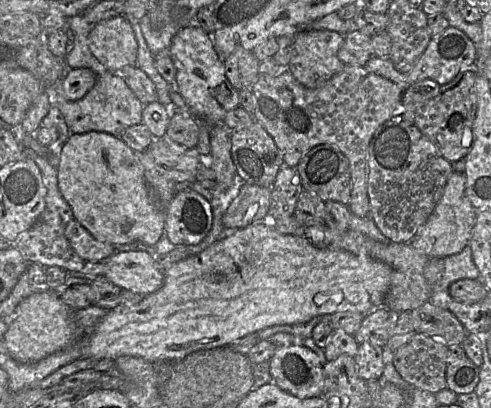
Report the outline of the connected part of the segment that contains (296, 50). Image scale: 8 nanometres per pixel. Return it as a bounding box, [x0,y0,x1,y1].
[288,29,344,88]

